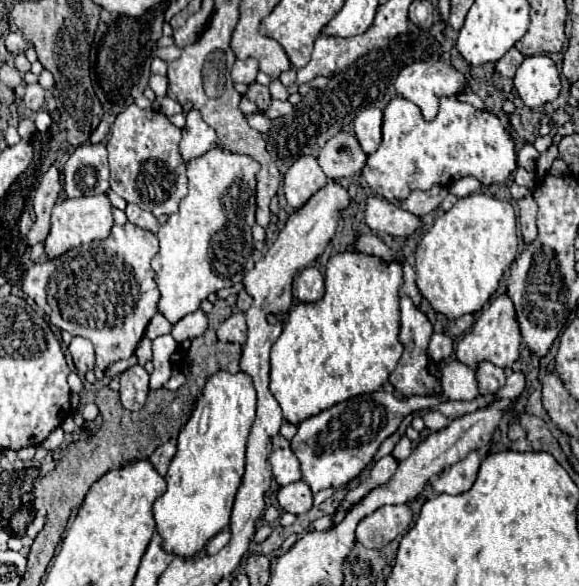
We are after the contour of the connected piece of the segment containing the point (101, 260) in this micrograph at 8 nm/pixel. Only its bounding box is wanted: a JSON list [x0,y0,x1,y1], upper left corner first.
[21,223,159,369]

